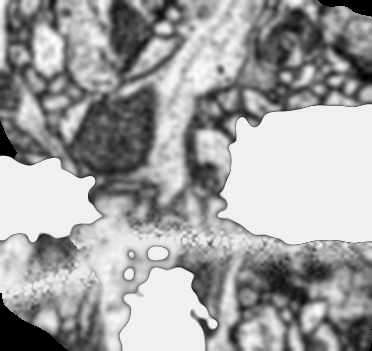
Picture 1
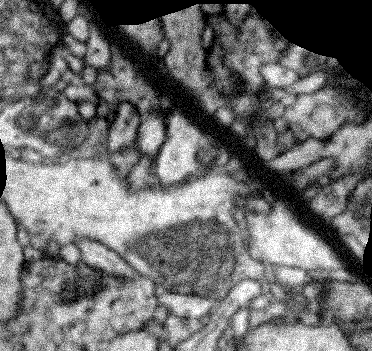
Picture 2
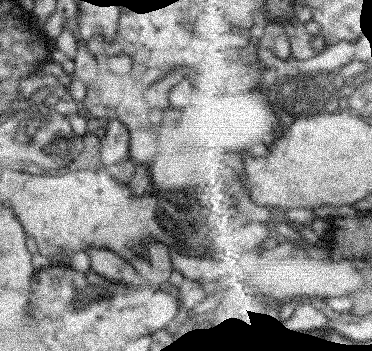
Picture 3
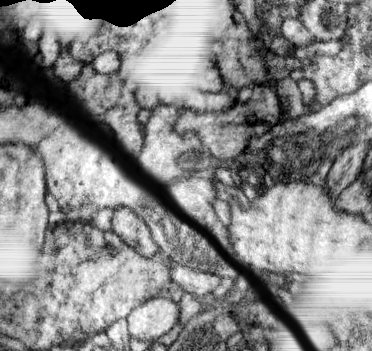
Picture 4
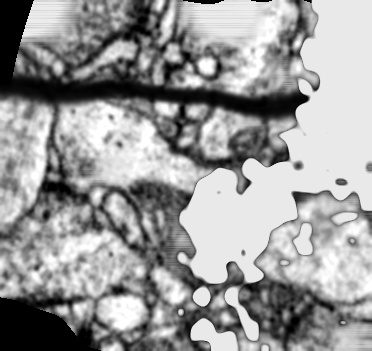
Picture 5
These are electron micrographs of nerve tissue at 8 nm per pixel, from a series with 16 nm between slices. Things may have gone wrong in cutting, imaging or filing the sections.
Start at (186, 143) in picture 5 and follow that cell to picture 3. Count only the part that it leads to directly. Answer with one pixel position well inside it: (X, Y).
(142, 179)

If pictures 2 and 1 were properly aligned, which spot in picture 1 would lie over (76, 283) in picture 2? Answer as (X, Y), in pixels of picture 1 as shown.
(131, 24)

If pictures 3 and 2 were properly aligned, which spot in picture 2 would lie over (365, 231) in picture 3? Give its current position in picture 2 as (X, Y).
(356, 296)

